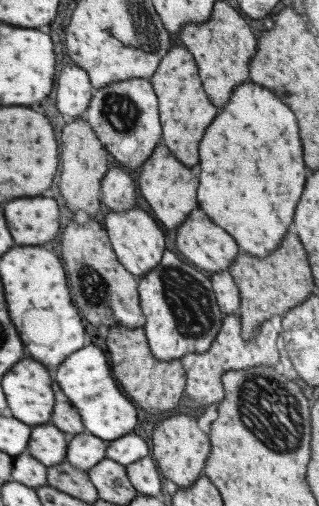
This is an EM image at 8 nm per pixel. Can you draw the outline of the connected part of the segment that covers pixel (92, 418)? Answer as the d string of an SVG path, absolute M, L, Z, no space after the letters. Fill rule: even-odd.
M99 347L81 348L55 370L55 380L69 402L77 408L85 430L102 441L112 441L123 434L131 433L135 426L135 404L119 391L116 380L111 375L110 366Z

